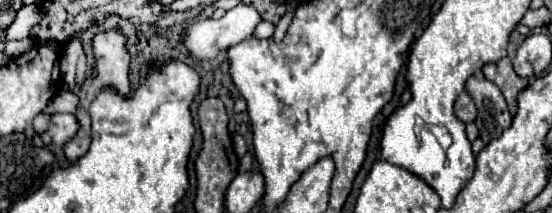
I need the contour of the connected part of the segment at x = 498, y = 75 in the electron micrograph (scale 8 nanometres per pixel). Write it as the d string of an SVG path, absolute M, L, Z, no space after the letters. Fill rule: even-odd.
M512 32L510 36L510 44L508 44L508 56L494 62L494 64L486 64L482 68L484 76L490 80L490 82L496 82L496 86L502 90L504 98L506 98L506 104L508 104L508 110L510 114L516 114L516 94L528 86L528 78L522 78L514 72L512 68L512 54L516 50L516 46L520 44L520 34L518 32Z

